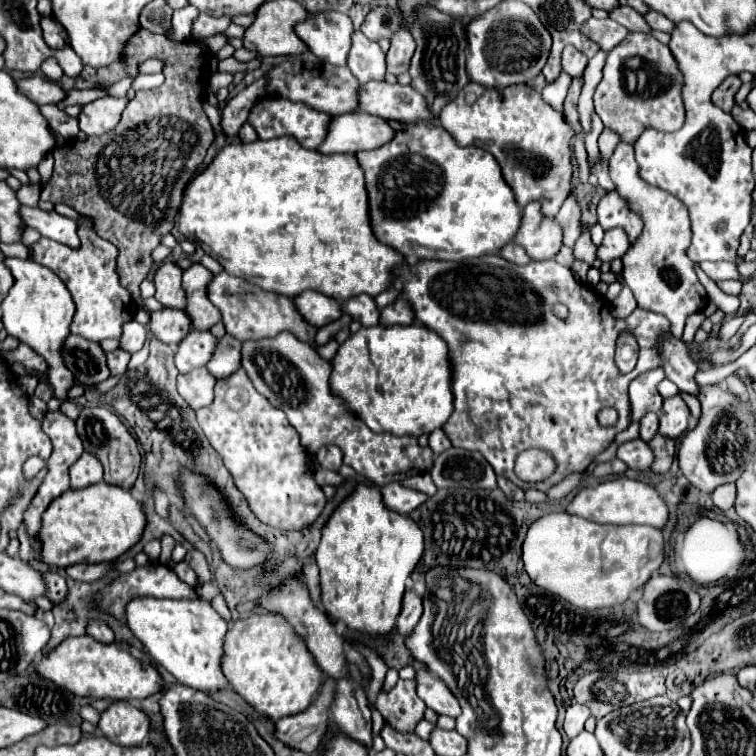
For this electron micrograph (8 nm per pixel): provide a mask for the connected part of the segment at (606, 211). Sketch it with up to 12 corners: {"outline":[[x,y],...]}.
{"outline":[[616,189],[598,203],[604,229],[622,227],[634,241],[644,227]]}

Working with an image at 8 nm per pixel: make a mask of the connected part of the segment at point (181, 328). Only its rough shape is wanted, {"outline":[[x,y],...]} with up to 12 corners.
{"outline":[[162,309],[150,315],[160,341],[178,345],[192,331],[186,311]]}

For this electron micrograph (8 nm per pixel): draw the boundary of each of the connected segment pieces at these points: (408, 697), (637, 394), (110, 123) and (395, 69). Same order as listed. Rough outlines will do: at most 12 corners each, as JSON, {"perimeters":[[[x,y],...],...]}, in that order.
{"perimeters":[[[414,679],[380,689],[370,707],[400,733],[414,733],[426,711]],[[664,371],[636,377],[630,385],[632,421],[662,409],[658,383]],[[102,97],[82,107],[86,135],[116,127],[128,99]],[[406,29],[392,35],[386,53],[388,73],[410,69],[414,39]]]}

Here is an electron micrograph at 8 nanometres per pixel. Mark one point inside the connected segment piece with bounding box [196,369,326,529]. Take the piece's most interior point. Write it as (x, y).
(262, 451)

